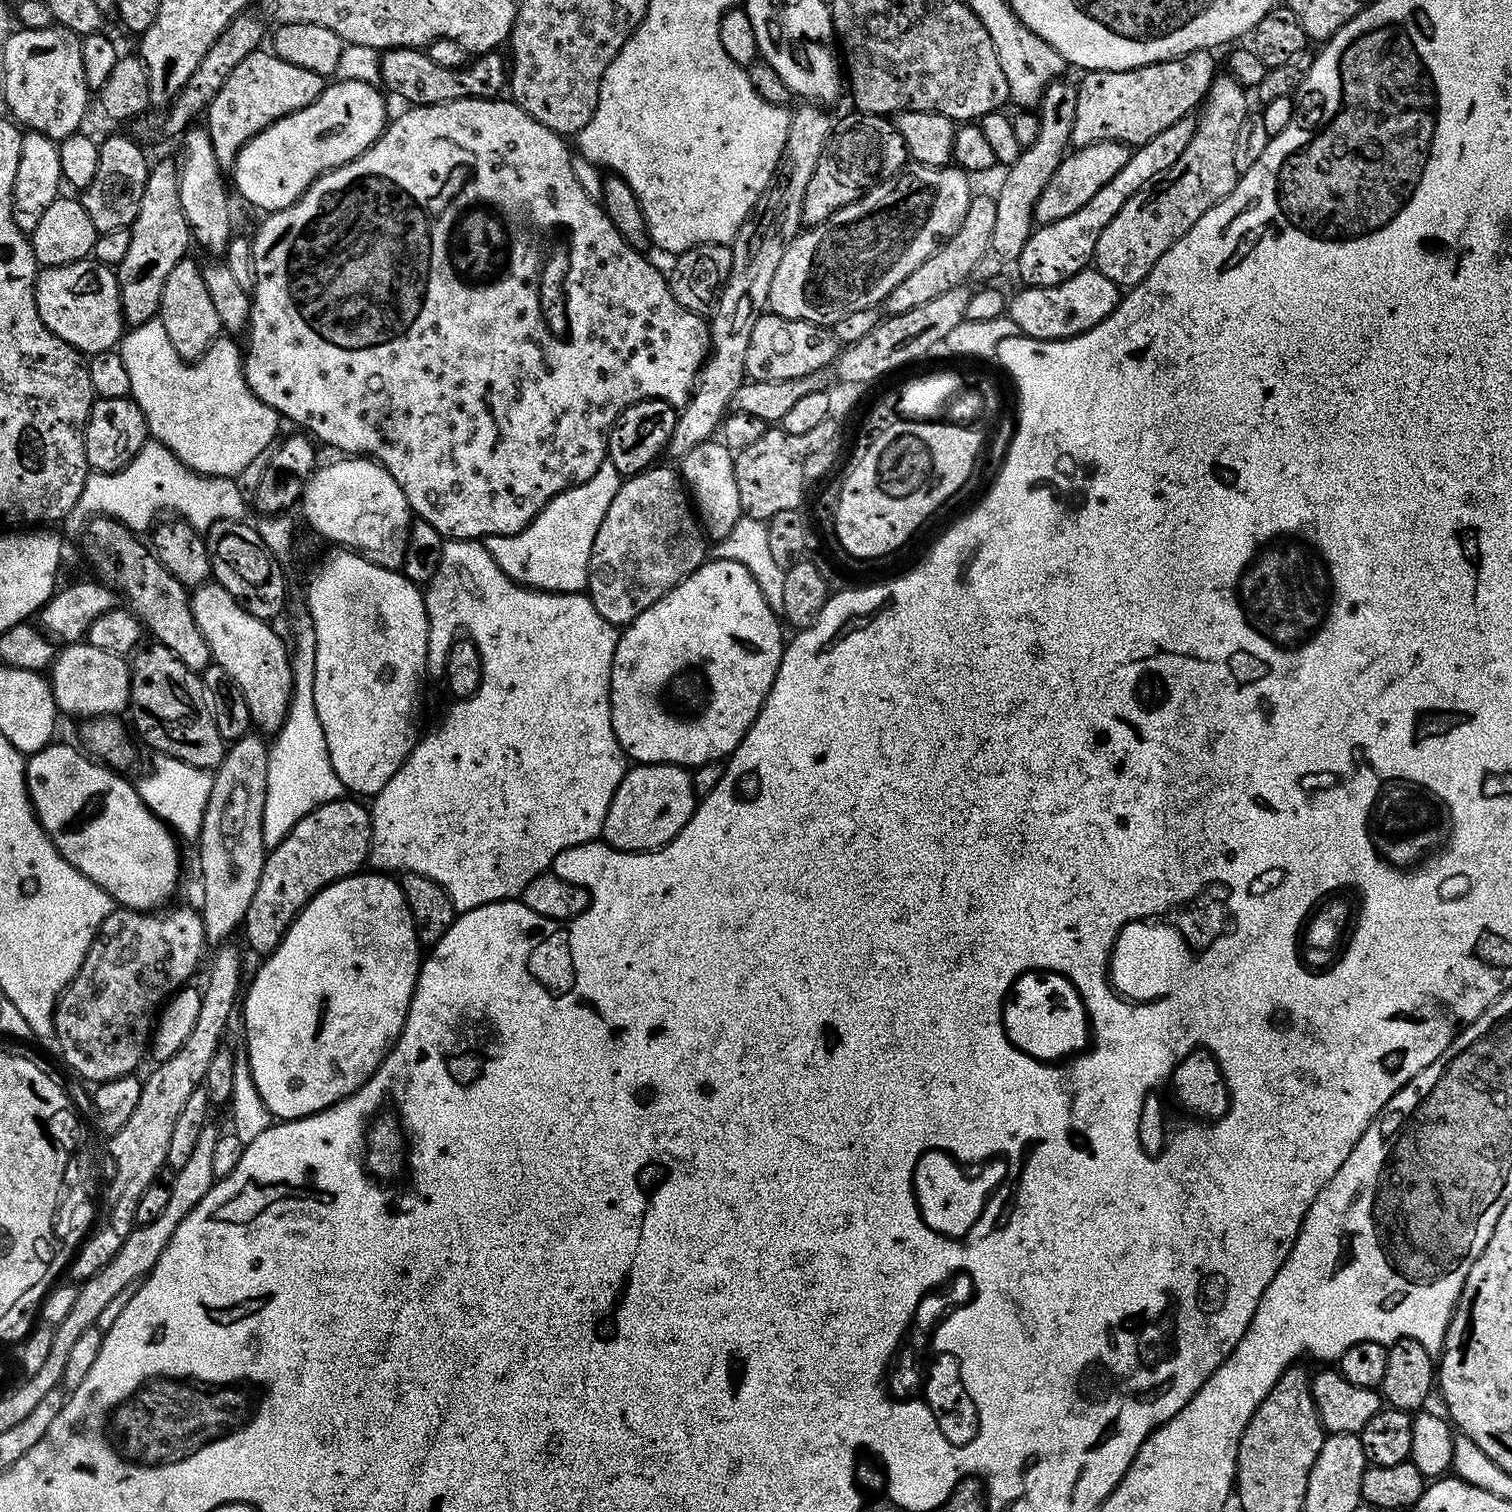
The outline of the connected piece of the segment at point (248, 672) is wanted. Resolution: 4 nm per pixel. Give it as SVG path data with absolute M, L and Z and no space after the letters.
M218 583L201 584L190 599L194 622L210 646L212 663L222 666L242 690L253 725L264 734L279 733L292 705L292 662L285 637L283 640L269 621L254 618Z

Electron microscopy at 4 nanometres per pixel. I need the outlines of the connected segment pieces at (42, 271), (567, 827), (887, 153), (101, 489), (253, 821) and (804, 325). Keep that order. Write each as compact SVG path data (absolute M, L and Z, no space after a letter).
M91 258L66 266L41 267L36 273L36 305L45 326L81 354L113 351L126 332L124 312L120 309L120 287L115 271L109 265L99 264Z
M445 539L444 549L442 550L442 562L438 564L438 574L434 574L434 578L423 589L424 605L428 611L428 666L433 673L443 673L444 662L446 659L446 642L453 639L454 633L452 628L461 628L461 633L466 634L467 639L474 642L474 646L478 646L478 654L482 654L482 686L476 691L470 699L453 703L453 708L444 716L440 728L436 728L428 737L417 739L412 752L406 758L406 762L394 774L394 778L390 778L390 782L386 782L386 786L382 786L382 790L371 801L370 811L372 814L372 842L370 845L370 864L373 869L379 870L385 874L396 874L406 872L417 872L426 878L430 878L434 882L438 882L438 886L442 886L442 890L446 890L446 894L450 898L450 902L456 907L457 913L469 912L483 904L489 904L495 900L511 900L519 897L520 891L523 890L528 883L540 876L543 872L549 871L555 865L556 856L562 854L562 850L566 850L570 846L578 846L585 844L591 840L597 839L604 831L604 823L606 822L606 810L610 810L610 798L614 798L614 790L618 790L618 786L622 782L626 771L626 757L622 746L618 742L618 738L614 734L614 726L612 725L612 703L610 702L610 690L612 689L612 663L614 662L614 650L618 639L617 625L606 622L606 618L602 618L602 614L598 614L598 610L594 610L594 602L586 594L579 592L549 592L540 591L537 588L525 587L518 581L512 580L498 566L498 562L487 552L487 546L480 540L449 540Z
M855 110L849 113L835 121L822 158L818 158L818 166L814 166L814 174L806 186L806 195L802 197L804 226L826 222L826 218L859 200L867 189L875 188L885 177L898 175L909 163L906 142L902 142L902 134L898 134L895 123L888 116Z
M152 438L122 471L92 472L86 478L71 519L84 522L93 516L111 516L127 528L148 530L153 527L159 512L168 512L164 514L175 514L187 520L191 528L207 530L220 520L245 519L244 496L236 483L235 479L226 476L193 472L166 445Z
M249 734L227 745L222 762L214 769L212 789L202 818L198 845L200 844L200 884L204 887L204 905L199 905L204 919L204 938L209 945L219 946L229 939L232 931L239 929L246 918L246 909L258 890L262 866L266 855L264 842L264 807L268 793L268 753L270 744L263 735Z
M765 314L758 318L758 322L754 322L754 330L750 330L750 346L746 346L746 358L744 359L745 373L753 380L789 380L790 378L802 378L803 376L811 376L813 374L823 373L824 367L831 365L838 355L838 341L831 331L825 325L811 324L805 320L787 320L775 314Z

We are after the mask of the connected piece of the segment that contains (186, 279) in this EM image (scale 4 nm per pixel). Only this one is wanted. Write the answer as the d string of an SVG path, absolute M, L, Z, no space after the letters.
M185 258L170 270L166 278L166 286L162 286L162 298L158 317L166 326L167 337L185 361L195 362L200 359L216 338L221 335L218 310L214 310L214 301L210 299L210 290L206 290L204 269L192 258Z

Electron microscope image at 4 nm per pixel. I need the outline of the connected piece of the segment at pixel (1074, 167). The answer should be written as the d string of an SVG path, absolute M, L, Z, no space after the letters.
M1117 140L1094 142L1069 151L1038 198L1035 223L1049 224L1058 218L1066 218L1066 214L1074 214L1078 206L1086 206L1086 202L1090 202L1090 198L1094 198L1094 194L1098 194L1098 190L1102 190L1102 186L1106 186L1106 182L1110 182L1110 178L1114 178L1122 166L1126 166L1126 162L1130 162L1132 153L1133 149L1129 145Z

